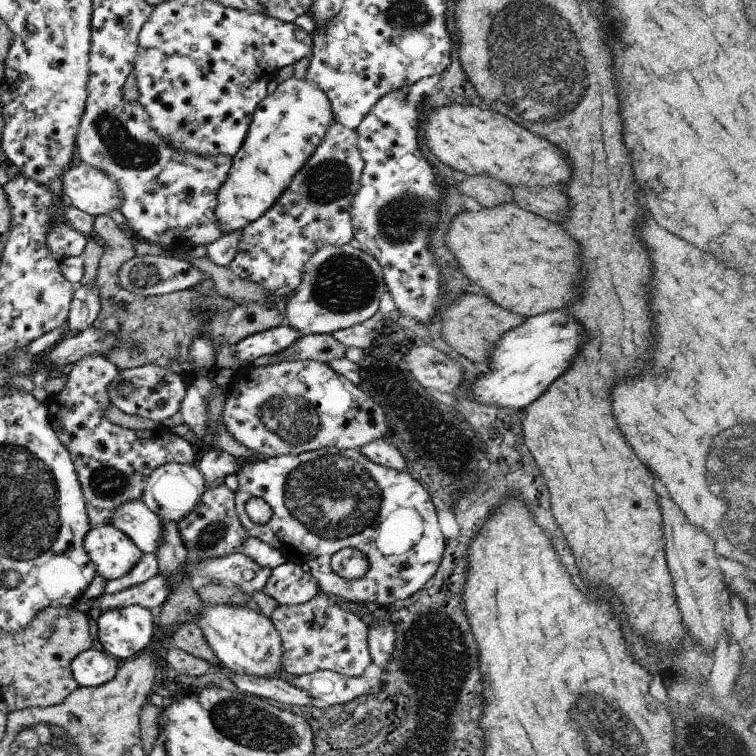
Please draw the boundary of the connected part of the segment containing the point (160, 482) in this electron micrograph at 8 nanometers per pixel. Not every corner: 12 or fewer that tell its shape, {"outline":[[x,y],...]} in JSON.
{"outline":[[196,464],[159,466],[144,504],[178,524],[201,501],[207,480]]}

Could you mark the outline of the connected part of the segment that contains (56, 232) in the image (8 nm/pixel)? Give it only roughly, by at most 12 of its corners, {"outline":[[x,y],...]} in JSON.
{"outline":[[58,215],[45,236],[55,261],[84,252],[88,237]]}

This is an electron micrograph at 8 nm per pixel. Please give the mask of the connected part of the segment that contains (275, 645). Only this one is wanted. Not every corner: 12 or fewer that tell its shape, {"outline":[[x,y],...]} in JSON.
{"outline":[[248,600],[196,618],[225,672],[283,675],[282,638]]}

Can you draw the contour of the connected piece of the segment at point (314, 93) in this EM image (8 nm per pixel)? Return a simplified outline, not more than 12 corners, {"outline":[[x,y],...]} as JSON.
{"outline":[[296,76],[258,103],[217,196],[225,234],[258,220],[334,120]]}

